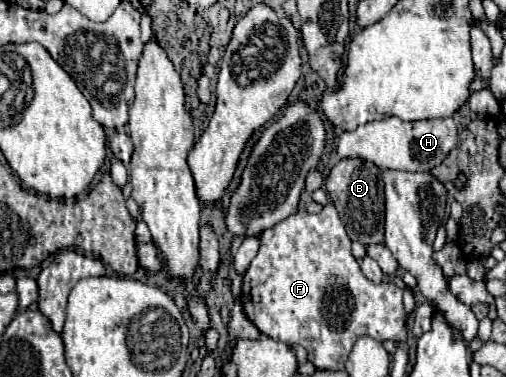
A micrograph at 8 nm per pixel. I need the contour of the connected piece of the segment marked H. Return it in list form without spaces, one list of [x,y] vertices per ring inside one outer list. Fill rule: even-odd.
[[[397,116],[361,124],[353,132],[343,132],[337,138],[339,158],[363,158],[377,164],[381,170],[409,170],[409,172],[429,172],[447,158],[447,154],[457,146],[457,126],[453,118],[403,122]]]

